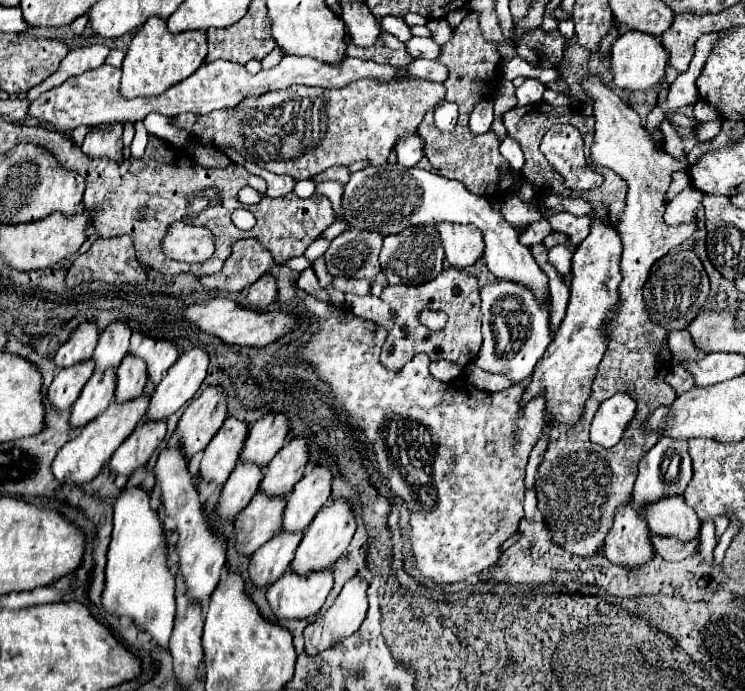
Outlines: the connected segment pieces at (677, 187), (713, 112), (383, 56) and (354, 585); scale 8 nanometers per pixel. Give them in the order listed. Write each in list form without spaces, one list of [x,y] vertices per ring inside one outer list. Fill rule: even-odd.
[[[673,172],[671,174],[671,184],[669,184],[669,190],[665,194],[665,202],[669,202],[671,198],[675,198],[683,188],[689,186],[689,176],[683,174],[683,172]]]
[[[699,100],[695,106],[693,106],[693,114],[699,122],[711,122],[711,120],[721,120],[719,116],[719,110],[717,108],[711,108],[711,104],[707,104],[705,100]]]
[[[385,32],[381,34],[379,42],[371,48],[359,48],[359,46],[349,44],[347,56],[357,56],[363,60],[375,60],[375,62],[387,62],[387,64],[393,64],[395,68],[405,68],[409,62],[413,62],[413,58],[405,50],[405,44]]]
[[[359,576],[351,578],[341,594],[337,596],[335,604],[321,616],[315,618],[317,626],[315,632],[309,638],[309,648],[305,646],[305,652],[309,656],[315,656],[343,640],[345,636],[351,636],[361,622],[365,620],[367,614],[367,582],[361,580]],[[319,620],[323,626],[319,628]]]

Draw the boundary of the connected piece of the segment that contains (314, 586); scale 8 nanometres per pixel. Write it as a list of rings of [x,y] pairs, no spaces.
[[[287,570],[269,590],[267,600],[277,618],[309,618],[321,610],[329,590],[333,588],[331,570],[297,576]]]

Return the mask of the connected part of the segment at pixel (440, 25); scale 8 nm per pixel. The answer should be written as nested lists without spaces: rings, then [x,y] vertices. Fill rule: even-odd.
[[[445,18],[429,20],[429,22],[427,22],[427,28],[431,30],[431,38],[433,38],[437,44],[445,44],[445,42],[451,38],[451,28],[449,28],[449,22],[447,22]]]

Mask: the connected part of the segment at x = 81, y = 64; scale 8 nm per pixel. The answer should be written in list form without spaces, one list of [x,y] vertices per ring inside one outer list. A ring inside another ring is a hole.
[[[95,44],[95,46],[71,50],[65,56],[65,60],[61,62],[61,66],[59,66],[59,70],[55,74],[51,74],[47,80],[43,80],[41,84],[37,84],[35,88],[31,88],[27,92],[27,100],[35,100],[39,94],[43,94],[45,90],[49,90],[49,88],[65,82],[71,76],[79,76],[79,74],[83,74],[87,70],[99,68],[105,62],[107,54],[109,54],[109,48],[103,46],[103,44]]]

